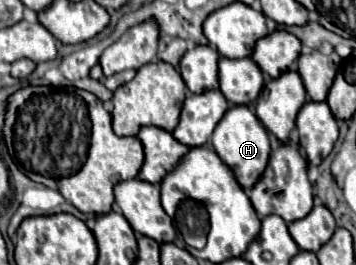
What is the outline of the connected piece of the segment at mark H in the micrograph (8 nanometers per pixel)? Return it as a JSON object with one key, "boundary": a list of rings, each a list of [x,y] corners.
{"boundary":[[[231,106],[221,122],[217,124],[213,136],[211,136],[211,146],[215,152],[221,156],[221,160],[231,166],[235,172],[237,182],[249,190],[255,186],[255,182],[261,178],[267,162],[269,162],[269,132],[265,126],[255,118],[255,112],[249,106]]]}

